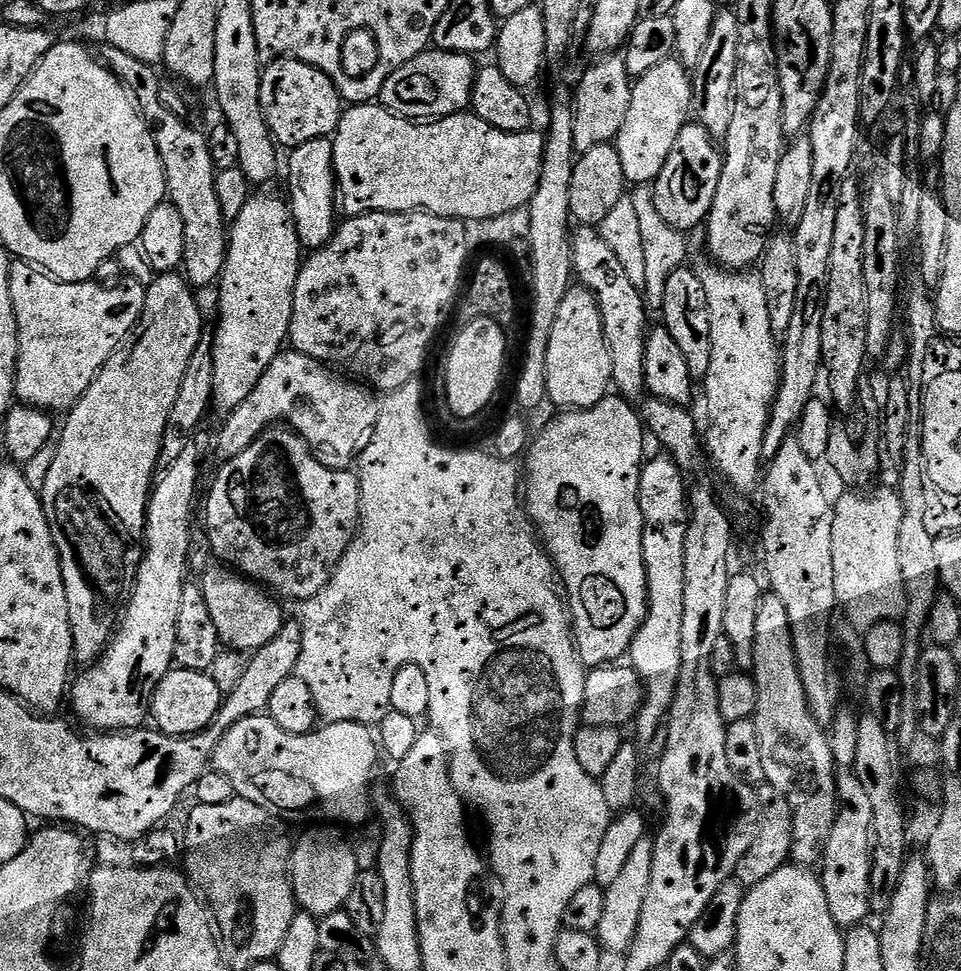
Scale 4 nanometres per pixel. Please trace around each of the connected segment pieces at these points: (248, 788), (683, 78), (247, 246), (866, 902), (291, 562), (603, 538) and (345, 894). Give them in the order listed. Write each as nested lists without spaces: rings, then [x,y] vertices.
[[[261,714],[259,716],[242,718],[242,722],[234,722],[234,726],[230,726],[230,730],[226,730],[226,734],[222,734],[222,738],[212,755],[211,767],[218,774],[230,778],[230,786],[234,786],[236,796],[239,799],[254,802],[254,806],[262,806],[262,810],[266,810],[271,816],[276,817],[281,822],[287,822],[289,825],[292,825],[308,824],[311,820],[320,820],[316,822],[337,820],[340,824],[360,824],[367,818],[368,812],[370,816],[370,796],[368,800],[368,791],[372,788],[372,775],[376,772],[376,752],[378,756],[377,737],[374,735],[373,729],[366,724],[359,724],[358,722],[325,723],[323,726],[317,727],[303,736],[302,734],[286,734],[286,730],[282,730],[282,726],[278,726],[278,722],[271,720],[267,714]]]
[[[679,59],[658,62],[654,70],[646,70],[646,74],[638,77],[632,85],[626,122],[614,141],[629,185],[651,185],[658,178],[670,150],[674,150],[674,142],[678,142],[682,126],[689,123],[691,111],[692,77]]]
[[[268,190],[249,196],[246,206],[242,206],[242,214],[231,221],[228,257],[218,281],[220,321],[212,341],[212,403],[221,414],[232,412],[245,402],[276,356],[285,351],[289,339],[302,245],[287,199],[264,191]]]
[[[851,774],[836,777],[836,817],[824,847],[818,875],[826,890],[826,906],[841,930],[858,928],[870,916],[870,870],[872,869],[872,815],[866,790]]]
[[[288,426],[268,428],[248,450],[218,472],[208,496],[208,544],[220,559],[217,561],[271,590],[277,597],[285,596],[297,602],[314,598],[314,594],[328,585],[338,562],[342,562],[360,530],[357,473],[328,469],[315,459],[303,437]]]
[[[609,394],[602,402],[589,408],[564,410],[556,416],[540,432],[540,437],[533,439],[526,449],[526,459],[522,464],[526,473],[526,483],[522,488],[522,496],[526,501],[526,511],[536,526],[542,541],[542,547],[552,559],[559,579],[562,581],[562,592],[566,597],[566,607],[570,613],[572,635],[576,642],[576,652],[585,669],[591,670],[613,662],[620,662],[629,655],[636,631],[648,613],[648,583],[646,582],[646,566],[642,558],[642,510],[638,502],[638,486],[640,485],[640,469],[646,459],[644,453],[644,436],[646,429],[640,419],[640,413],[635,407],[631,408],[629,401],[619,394]]]
[[[320,826],[317,832],[308,832],[299,841],[293,843],[292,854],[288,858],[288,877],[292,879],[292,893],[296,895],[297,905],[314,917],[329,916],[341,911],[350,898],[350,890],[354,890],[357,874],[362,871],[362,864],[356,861],[356,852],[336,832],[327,832],[327,827]]]

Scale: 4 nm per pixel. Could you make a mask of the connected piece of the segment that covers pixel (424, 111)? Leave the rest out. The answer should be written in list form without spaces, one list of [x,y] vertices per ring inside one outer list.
[[[430,48],[396,70],[383,84],[378,98],[398,116],[415,120],[444,119],[471,105],[477,71],[477,61],[471,56]]]

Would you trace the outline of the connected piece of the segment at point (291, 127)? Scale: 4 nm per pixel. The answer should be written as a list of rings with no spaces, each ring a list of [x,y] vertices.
[[[285,58],[271,61],[260,74],[260,101],[272,138],[284,150],[302,146],[302,142],[310,142],[314,138],[335,137],[336,128],[340,125],[342,115],[340,91],[336,89],[329,76],[322,74],[322,70],[301,60]]]

